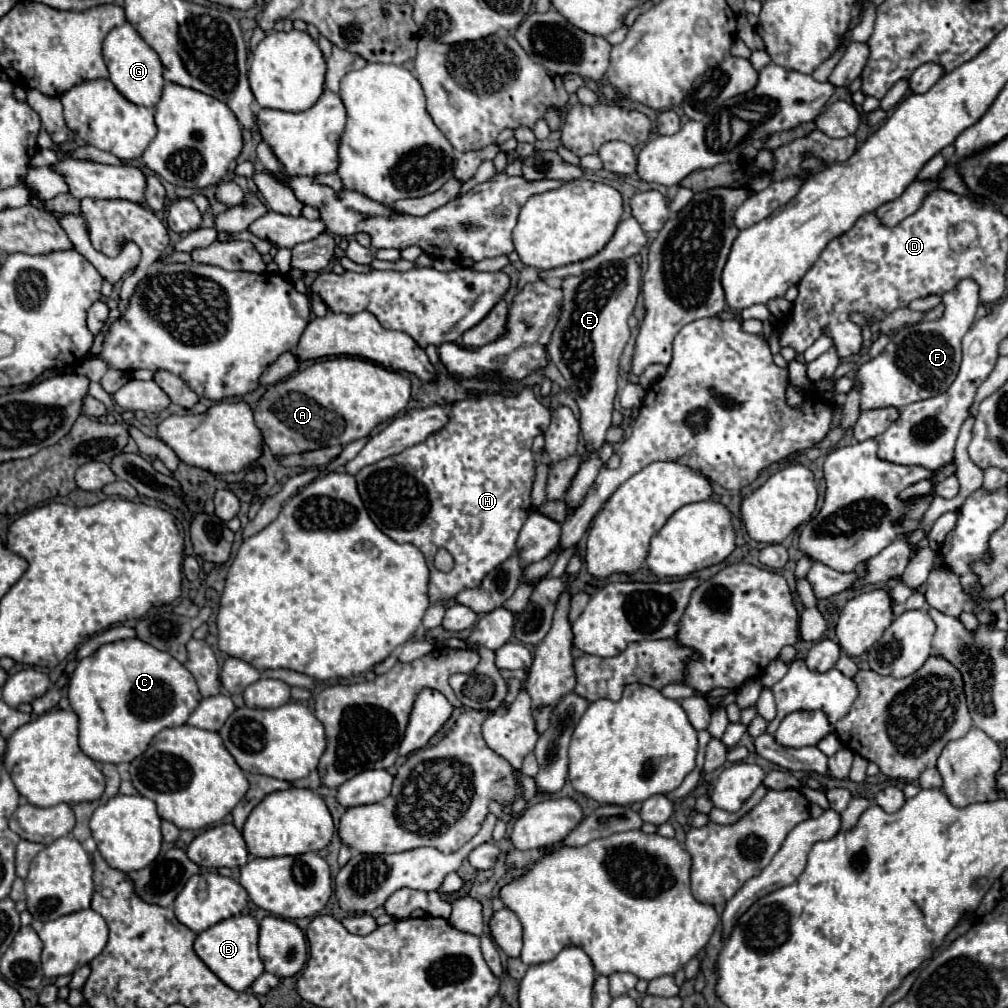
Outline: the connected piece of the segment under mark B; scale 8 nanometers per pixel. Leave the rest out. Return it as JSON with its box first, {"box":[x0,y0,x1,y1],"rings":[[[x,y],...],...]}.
{"box":[195,915,265,991],"rings":[[[251,915],[229,917],[197,935],[195,953],[227,987],[235,991],[247,991],[253,979],[257,979],[257,975],[265,971],[257,953],[257,935],[259,925]]]}

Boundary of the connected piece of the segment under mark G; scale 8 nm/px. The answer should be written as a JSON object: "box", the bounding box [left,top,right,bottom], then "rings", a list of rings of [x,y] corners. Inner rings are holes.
{"box":[103,23,163,107],"rings":[[[131,23],[115,27],[103,41],[103,57],[109,69],[109,79],[117,87],[117,91],[127,97],[135,105],[155,107],[161,99],[163,91],[163,65],[159,55],[137,35]]]}

